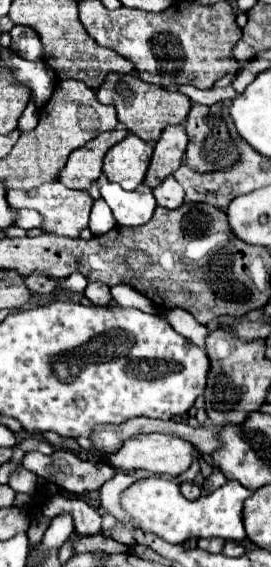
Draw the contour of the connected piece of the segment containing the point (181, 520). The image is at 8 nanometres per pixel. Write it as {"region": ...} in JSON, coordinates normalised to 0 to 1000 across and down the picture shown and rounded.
{"region":[[[561,840],[472,857],[443,875],[443,889],[472,914],[509,921],[509,931],[531,942],[590,945],[627,959],[672,959],[694,949],[827,949],[886,956],[908,949],[893,924],[893,889],[923,868],[930,864],[900,861],[871,847],[841,847],[768,875],[701,885],[672,875],[664,857],[642,847]]]}

